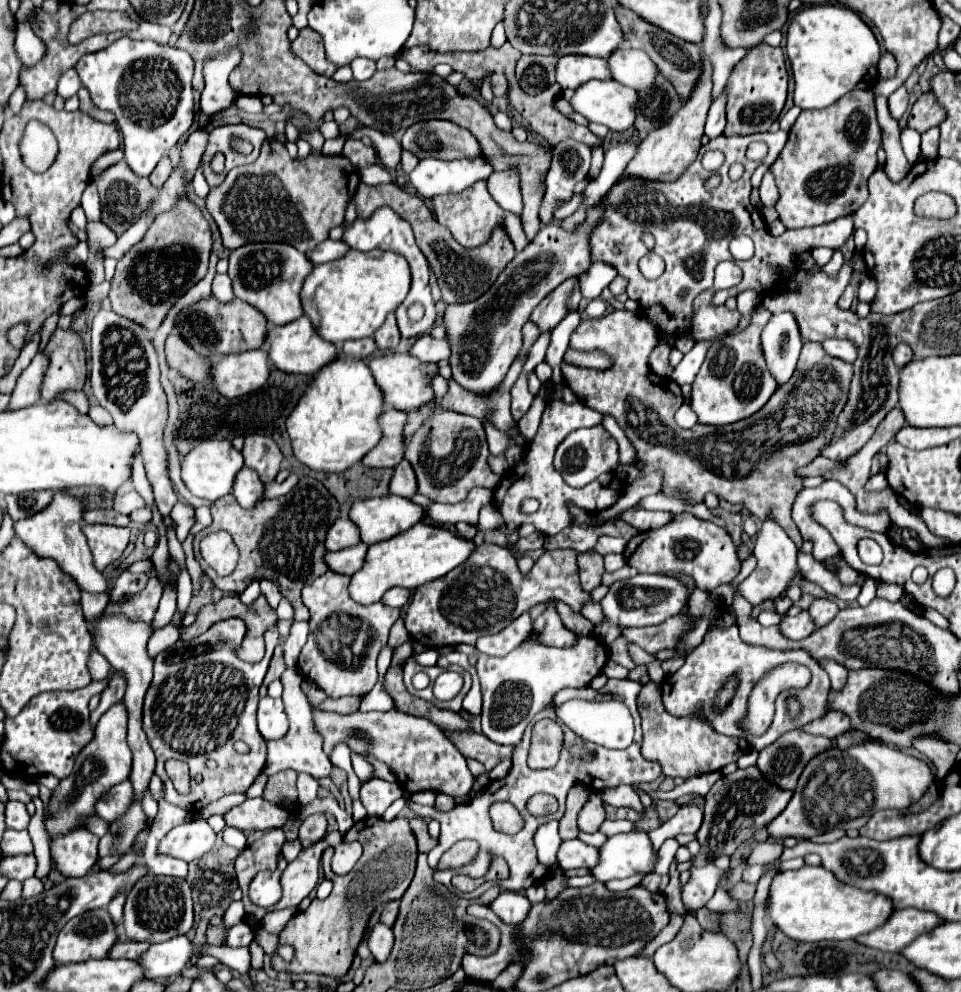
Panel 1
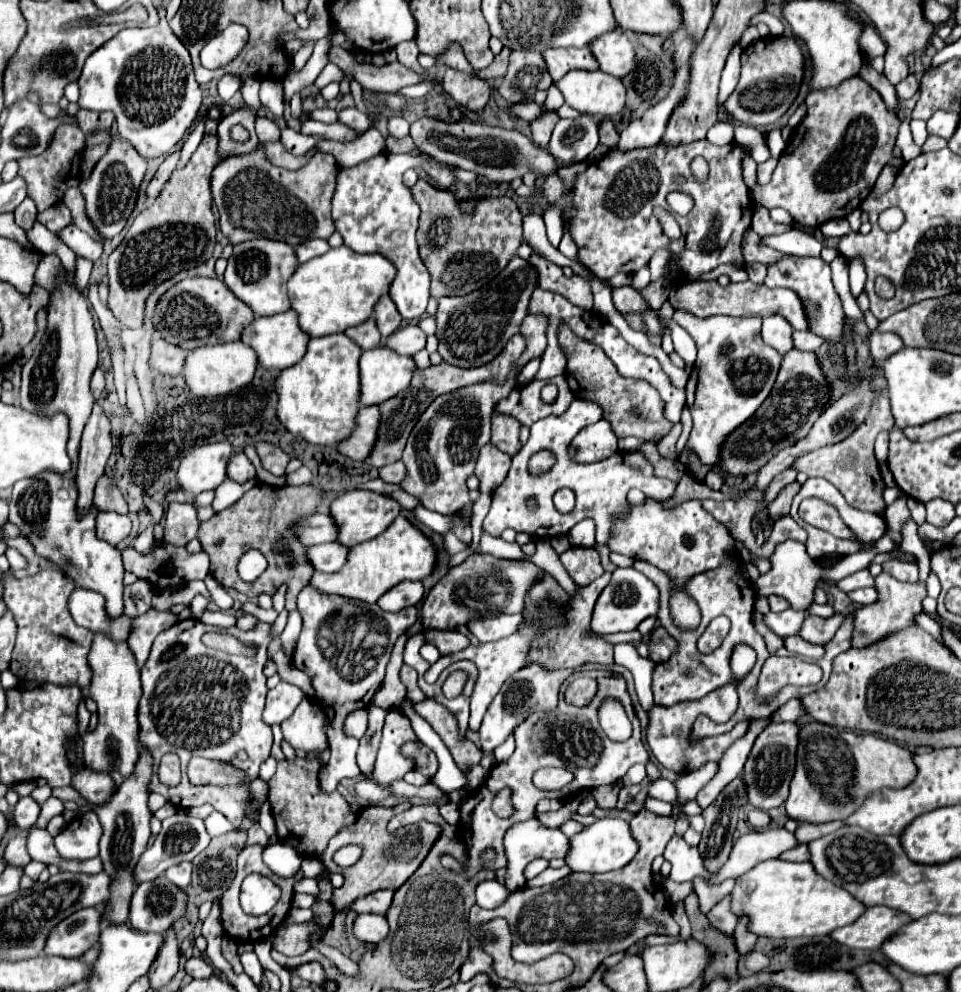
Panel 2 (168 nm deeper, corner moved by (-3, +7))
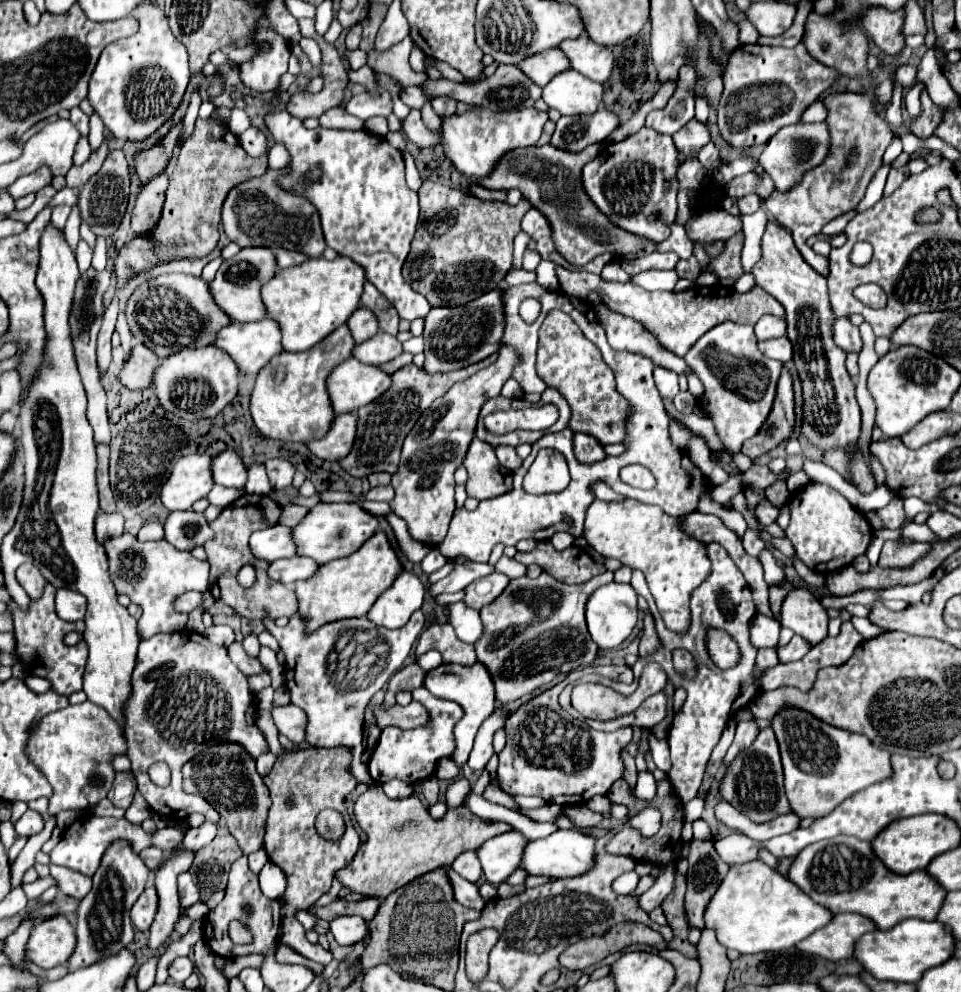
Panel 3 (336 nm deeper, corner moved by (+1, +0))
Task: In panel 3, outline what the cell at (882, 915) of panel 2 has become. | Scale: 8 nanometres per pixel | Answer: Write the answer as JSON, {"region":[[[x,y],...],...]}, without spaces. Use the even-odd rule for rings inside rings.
{"region":[[[844,912],[844,914],[836,914],[826,928],[802,940],[798,948],[806,954],[816,954],[828,960],[852,958],[860,936],[874,930],[878,930],[878,926],[866,916]]]}

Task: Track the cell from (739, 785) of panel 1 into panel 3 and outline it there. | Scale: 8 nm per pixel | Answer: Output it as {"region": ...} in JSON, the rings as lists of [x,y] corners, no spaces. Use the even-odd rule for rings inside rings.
{"region":[[[698,840],[696,848],[690,848],[686,914],[690,926],[704,928],[704,912],[712,896],[716,894],[722,878],[728,874],[728,864],[718,856],[714,840]]]}

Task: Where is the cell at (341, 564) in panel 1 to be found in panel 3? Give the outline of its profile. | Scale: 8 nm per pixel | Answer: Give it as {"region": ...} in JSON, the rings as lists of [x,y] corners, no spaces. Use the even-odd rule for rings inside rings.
{"region":[[[294,556],[294,558],[284,558],[284,560],[274,560],[268,568],[270,578],[282,582],[282,584],[290,584],[290,582],[298,582],[298,580],[308,580],[318,572],[320,564],[312,558],[306,556]]]}

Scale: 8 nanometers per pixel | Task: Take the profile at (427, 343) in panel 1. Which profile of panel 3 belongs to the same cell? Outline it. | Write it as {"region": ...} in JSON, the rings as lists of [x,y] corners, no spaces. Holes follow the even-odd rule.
{"region":[[[378,332],[370,340],[354,348],[354,358],[362,360],[364,364],[372,364],[372,366],[390,362],[400,354],[402,354],[402,342],[396,336],[390,336],[384,332]]]}

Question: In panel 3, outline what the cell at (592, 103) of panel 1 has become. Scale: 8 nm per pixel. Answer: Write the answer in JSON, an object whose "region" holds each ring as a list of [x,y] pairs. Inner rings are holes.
{"region":[[[566,70],[554,76],[554,80],[550,80],[542,92],[544,102],[564,116],[594,114],[602,104],[602,96],[602,84],[592,82],[574,70]]]}

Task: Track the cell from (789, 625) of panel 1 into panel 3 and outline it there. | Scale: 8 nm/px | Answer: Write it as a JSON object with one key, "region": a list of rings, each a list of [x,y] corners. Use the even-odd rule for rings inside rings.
{"region":[[[756,614],[750,624],[750,640],[756,648],[776,648],[780,636],[780,624],[776,618]]]}

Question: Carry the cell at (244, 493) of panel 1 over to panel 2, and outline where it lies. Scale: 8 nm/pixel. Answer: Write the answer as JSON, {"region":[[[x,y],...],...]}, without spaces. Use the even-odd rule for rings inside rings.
{"region":[[[234,453],[228,461],[228,469],[226,475],[238,483],[246,483],[250,479],[256,477],[256,469],[254,465],[248,461],[248,457],[244,453]]]}

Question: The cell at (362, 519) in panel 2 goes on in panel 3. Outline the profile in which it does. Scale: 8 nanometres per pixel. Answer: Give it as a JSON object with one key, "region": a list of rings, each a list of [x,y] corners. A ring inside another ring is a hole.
{"region":[[[356,502],[346,504],[316,504],[304,520],[294,528],[294,540],[298,544],[300,556],[310,556],[318,560],[318,564],[326,564],[336,558],[346,558],[352,552],[356,552],[374,532],[378,530],[378,518],[358,506]]]}

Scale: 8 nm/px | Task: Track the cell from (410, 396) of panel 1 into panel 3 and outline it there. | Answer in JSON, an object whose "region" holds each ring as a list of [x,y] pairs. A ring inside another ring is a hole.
{"region":[[[356,358],[344,360],[328,380],[328,392],[338,414],[356,412],[358,408],[370,404],[392,384],[392,376],[378,366],[362,364]]]}

